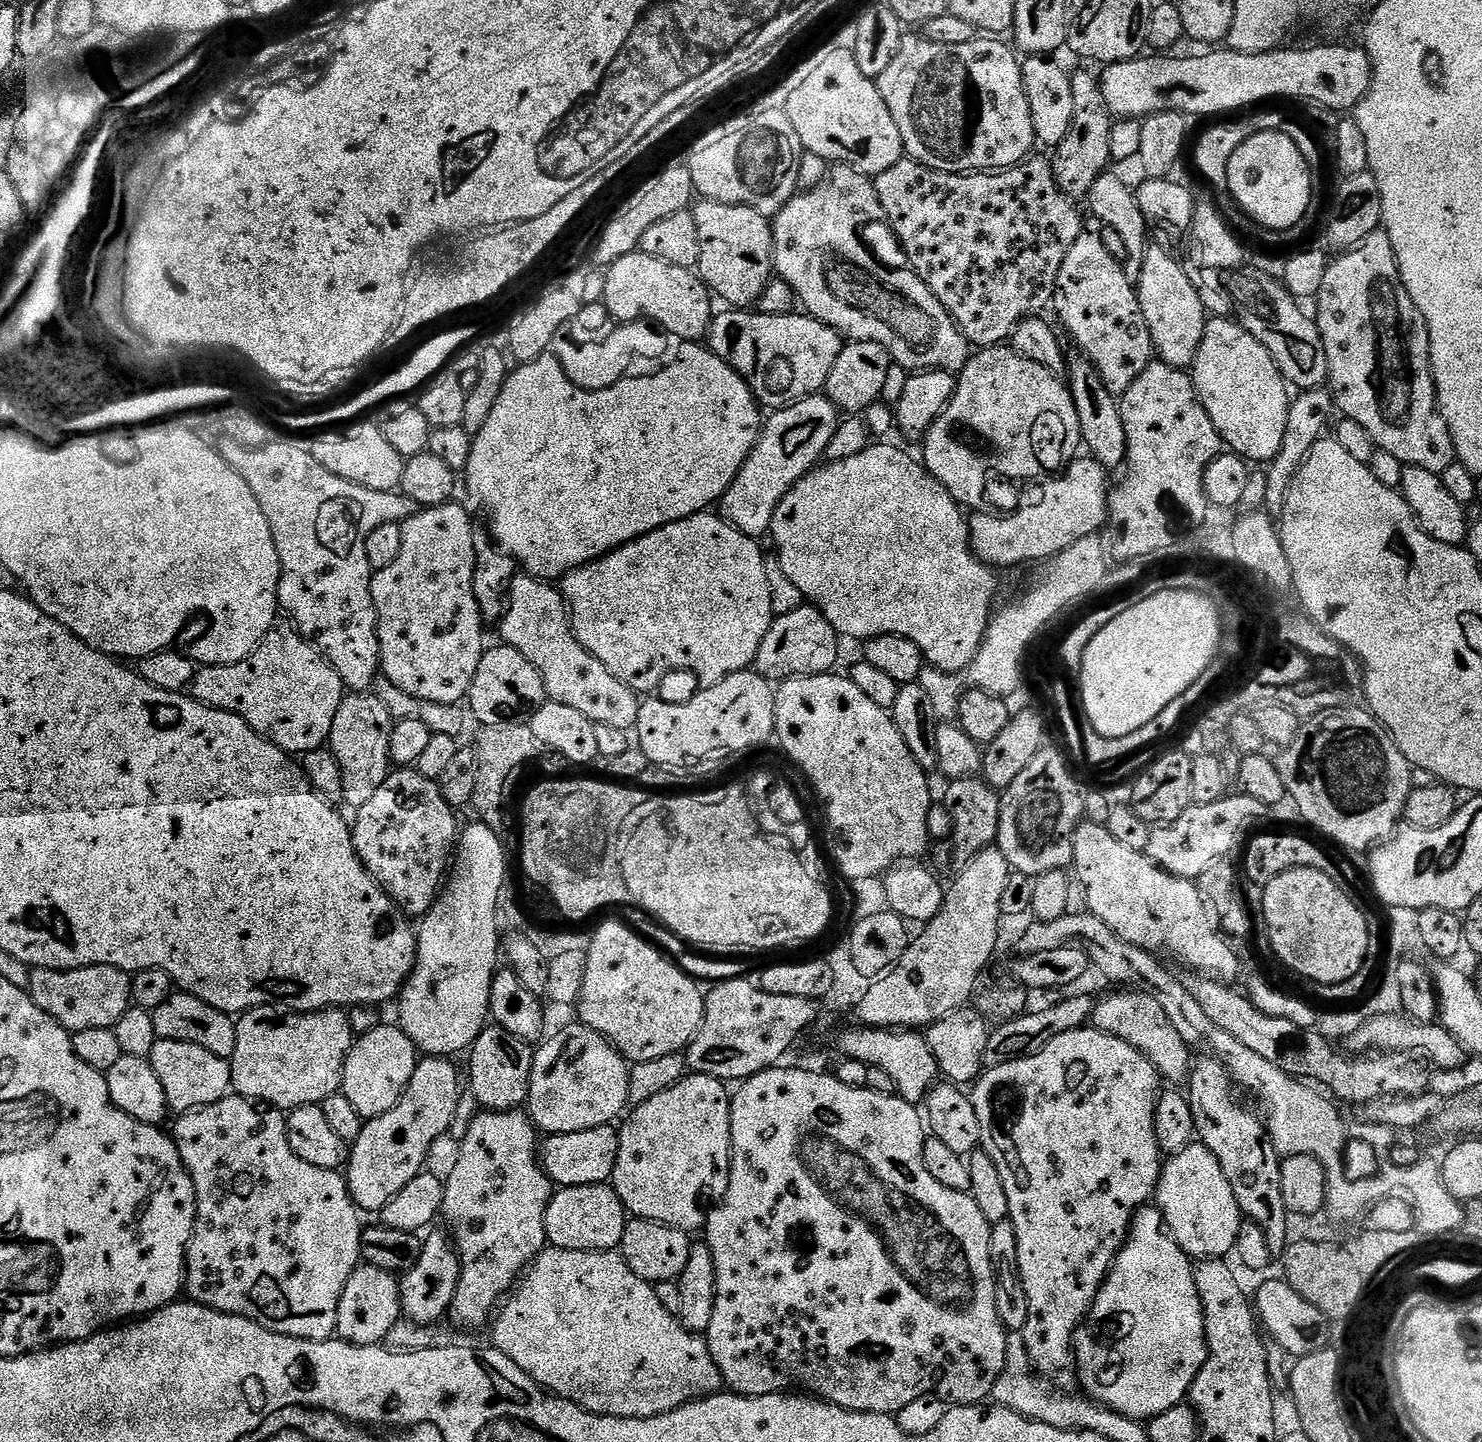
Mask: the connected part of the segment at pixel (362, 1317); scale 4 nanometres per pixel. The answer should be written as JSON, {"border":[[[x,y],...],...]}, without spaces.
{"border":[[[364,1262],[346,1282],[338,1302],[336,1336],[356,1346],[380,1346],[387,1341],[390,1330],[402,1319],[400,1310],[400,1280],[378,1266]]]}

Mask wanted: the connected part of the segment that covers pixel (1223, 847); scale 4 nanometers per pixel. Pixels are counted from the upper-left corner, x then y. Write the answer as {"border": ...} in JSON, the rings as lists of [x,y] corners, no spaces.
{"border":[[[1243,794],[1225,795],[1222,800],[1209,804],[1193,803],[1192,807],[1178,814],[1168,824],[1153,827],[1146,849],[1148,857],[1172,876],[1195,881],[1210,866],[1225,859],[1236,848],[1244,827],[1262,812],[1262,806],[1254,798]]]}

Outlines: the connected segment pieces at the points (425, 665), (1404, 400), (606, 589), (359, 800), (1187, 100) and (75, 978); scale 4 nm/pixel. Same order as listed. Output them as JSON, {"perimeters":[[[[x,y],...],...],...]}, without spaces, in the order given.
{"perimeters":[[[[457,502],[439,504],[433,508],[421,507],[414,515],[408,516],[400,524],[402,530],[402,550],[398,550],[398,558],[390,562],[390,566],[375,569],[372,577],[372,601],[376,607],[376,629],[380,643],[380,671],[383,679],[389,680],[398,690],[406,690],[414,698],[422,698],[426,702],[442,702],[443,704],[460,704],[465,699],[474,682],[474,674],[478,674],[478,662],[482,662],[486,651],[484,631],[486,625],[478,598],[474,598],[474,566],[476,565],[476,537],[478,529],[472,525],[472,516]]],[[[1383,230],[1372,232],[1358,247],[1353,248],[1350,252],[1337,255],[1335,259],[1329,263],[1328,269],[1326,270],[1326,278],[1322,278],[1320,295],[1315,297],[1314,305],[1316,304],[1316,312],[1314,311],[1314,319],[1318,330],[1322,334],[1322,342],[1326,346],[1328,384],[1330,385],[1330,393],[1335,407],[1338,409],[1338,412],[1339,410],[1341,412],[1339,415],[1358,422],[1358,426],[1362,426],[1362,430],[1366,430],[1366,434],[1370,434],[1370,438],[1376,443],[1377,448],[1386,450],[1389,454],[1394,454],[1394,458],[1398,458],[1405,466],[1430,470],[1437,474],[1445,472],[1451,464],[1457,463],[1457,458],[1456,451],[1454,450],[1454,442],[1450,438],[1450,430],[1442,418],[1440,407],[1436,405],[1436,387],[1434,386],[1432,367],[1430,366],[1428,327],[1422,318],[1422,314],[1418,310],[1418,306],[1414,306],[1410,294],[1406,294],[1404,283],[1398,270],[1394,246],[1390,246],[1390,238],[1387,232]]],[[[705,510],[698,513],[697,516],[667,524],[665,528],[639,536],[637,540],[631,540],[629,544],[615,548],[613,552],[606,553],[599,560],[575,568],[574,571],[563,577],[562,591],[572,617],[572,629],[578,642],[590,654],[594,654],[594,658],[598,658],[598,662],[602,662],[602,666],[606,666],[606,670],[610,670],[610,674],[614,674],[614,678],[618,678],[623,684],[630,686],[637,694],[655,693],[663,678],[671,671],[692,671],[700,680],[701,685],[709,688],[722,682],[730,674],[751,669],[756,663],[758,646],[762,646],[762,638],[766,638],[766,634],[770,630],[774,613],[772,587],[768,581],[769,565],[764,564],[764,552],[756,545],[759,543],[753,537],[742,534],[742,530],[738,530],[733,524],[728,523],[723,516],[719,514],[711,516],[712,514],[711,511]]],[[[371,691],[352,692],[345,695],[344,700],[338,706],[338,714],[334,714],[334,726],[330,737],[330,751],[335,754],[336,761],[340,764],[342,770],[342,786],[344,794],[343,803],[348,803],[352,810],[358,810],[374,798],[378,791],[378,786],[386,782],[392,764],[392,755],[390,754],[390,734],[394,721],[386,702],[382,702],[380,697]]],[[[1320,44],[1317,48],[1292,48],[1293,46],[1285,46],[1283,48],[1276,48],[1273,52],[1263,52],[1262,54],[1246,54],[1245,52],[1234,52],[1231,48],[1224,46],[1219,50],[1204,50],[1201,56],[1172,56],[1176,54],[1152,54],[1156,56],[1148,56],[1149,54],[1141,55],[1135,60],[1123,60],[1117,64],[1107,65],[1103,69],[1100,76],[1100,92],[1104,95],[1104,101],[1108,107],[1109,112],[1113,117],[1123,118],[1130,121],[1135,121],[1136,116],[1139,118],[1147,118],[1150,116],[1157,116],[1159,112],[1182,112],[1189,118],[1195,116],[1216,116],[1219,112],[1232,112],[1228,114],[1236,114],[1239,108],[1251,109],[1253,106],[1260,106],[1263,100],[1305,100],[1308,104],[1321,104],[1324,108],[1329,108],[1332,112],[1344,112],[1355,109],[1356,105],[1364,99],[1365,94],[1370,90],[1372,85],[1372,63],[1368,57],[1368,53],[1364,51],[1363,47],[1356,46],[1351,48],[1348,44]]],[[[86,966],[85,968],[71,968],[65,972],[59,972],[53,968],[34,968],[26,991],[38,1006],[38,1010],[53,1016],[71,1033],[78,1030],[115,1028],[122,1014],[126,1014],[126,1010],[132,1004],[132,976],[114,966]]]]}

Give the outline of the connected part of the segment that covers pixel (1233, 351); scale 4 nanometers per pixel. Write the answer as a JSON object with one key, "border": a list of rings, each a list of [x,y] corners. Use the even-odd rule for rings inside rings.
{"border":[[[1209,319],[1190,375],[1221,441],[1249,462],[1273,461],[1286,435],[1290,388],[1266,346],[1235,319]]]}

